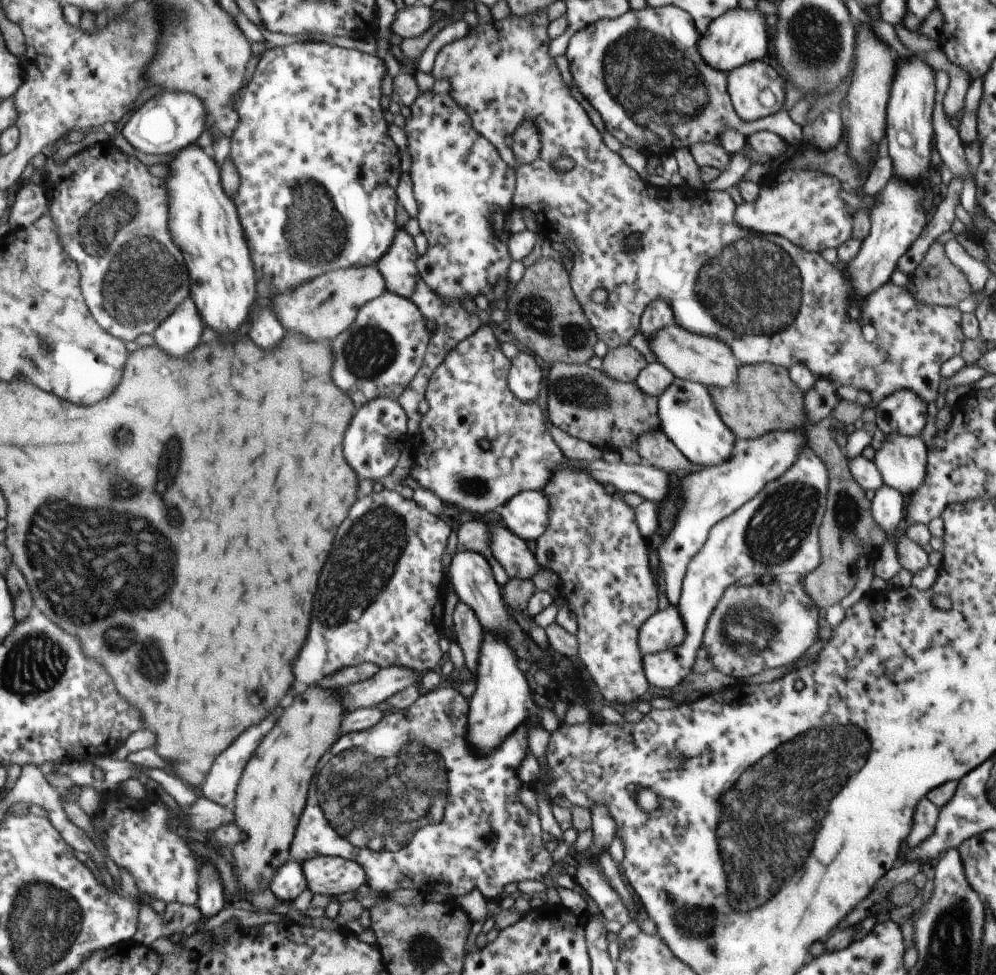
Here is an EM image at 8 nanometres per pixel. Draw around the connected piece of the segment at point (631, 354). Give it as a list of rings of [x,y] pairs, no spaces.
[[[628,344],[608,350],[600,370],[614,380],[631,383],[648,365],[642,353]]]

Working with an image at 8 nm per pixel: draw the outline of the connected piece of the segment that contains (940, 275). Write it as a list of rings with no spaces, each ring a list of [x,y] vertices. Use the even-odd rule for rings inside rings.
[[[934,241],[925,252],[918,268],[906,278],[905,287],[922,304],[958,307],[960,302],[973,295],[973,290],[966,278],[967,276],[946,257],[944,245]]]

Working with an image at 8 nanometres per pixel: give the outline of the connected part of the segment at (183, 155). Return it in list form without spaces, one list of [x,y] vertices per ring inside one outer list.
[[[193,144],[178,151],[167,165],[170,196],[174,196],[174,236],[190,260],[189,276],[194,276],[194,301],[202,320],[220,334],[234,332],[246,322],[256,300],[256,272],[244,226],[240,226],[237,205],[220,184],[220,168],[202,147]]]

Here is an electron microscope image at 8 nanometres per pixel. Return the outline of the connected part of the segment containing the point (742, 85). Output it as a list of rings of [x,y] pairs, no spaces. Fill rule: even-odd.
[[[762,60],[752,61],[727,73],[727,89],[734,110],[743,121],[755,121],[783,108],[786,80]],[[770,90],[776,96],[773,106],[764,106],[760,94]]]

